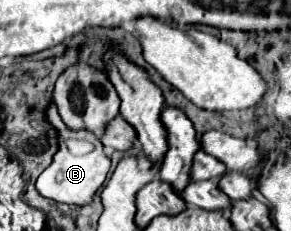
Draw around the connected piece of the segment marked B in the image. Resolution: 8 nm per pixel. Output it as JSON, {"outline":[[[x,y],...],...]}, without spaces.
{"outline":[[[50,105],[46,115],[48,115],[48,121],[60,131],[60,149],[54,155],[52,165],[38,177],[36,189],[42,197],[48,197],[52,201],[76,205],[76,207],[88,207],[92,205],[94,195],[98,195],[106,183],[110,159],[104,155],[102,143],[98,141],[96,135],[88,131],[68,131],[54,105]]]}

